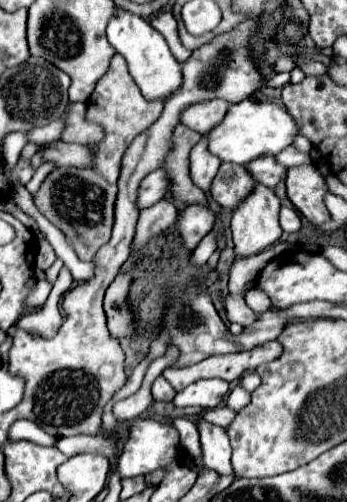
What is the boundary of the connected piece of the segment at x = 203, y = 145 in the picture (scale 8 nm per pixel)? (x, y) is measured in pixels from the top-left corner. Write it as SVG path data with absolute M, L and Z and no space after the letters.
M201 136L201 140L191 150L189 172L191 172L193 184L199 186L201 190L209 190L211 180L215 178L215 174L219 170L219 164L221 164L221 160L207 150L207 138Z

